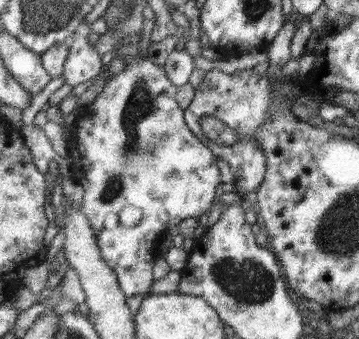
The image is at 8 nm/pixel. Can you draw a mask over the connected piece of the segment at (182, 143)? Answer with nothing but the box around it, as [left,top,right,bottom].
[67,32,222,297]

